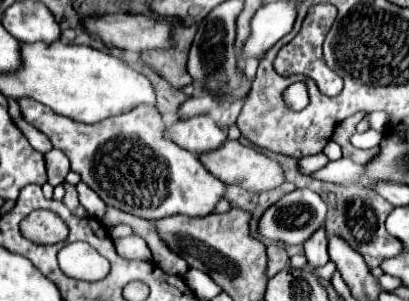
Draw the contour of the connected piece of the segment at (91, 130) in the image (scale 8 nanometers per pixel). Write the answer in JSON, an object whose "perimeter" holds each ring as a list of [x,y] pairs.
{"perimeter":[[[19,99],[19,107],[25,121],[45,133],[53,147],[69,157],[71,169],[77,171],[107,205],[125,213],[149,221],[169,215],[207,217],[225,195],[225,183],[215,179],[195,153],[163,139],[165,123],[155,105],[143,103],[129,113],[107,117],[93,125],[57,115],[33,99]]]}

